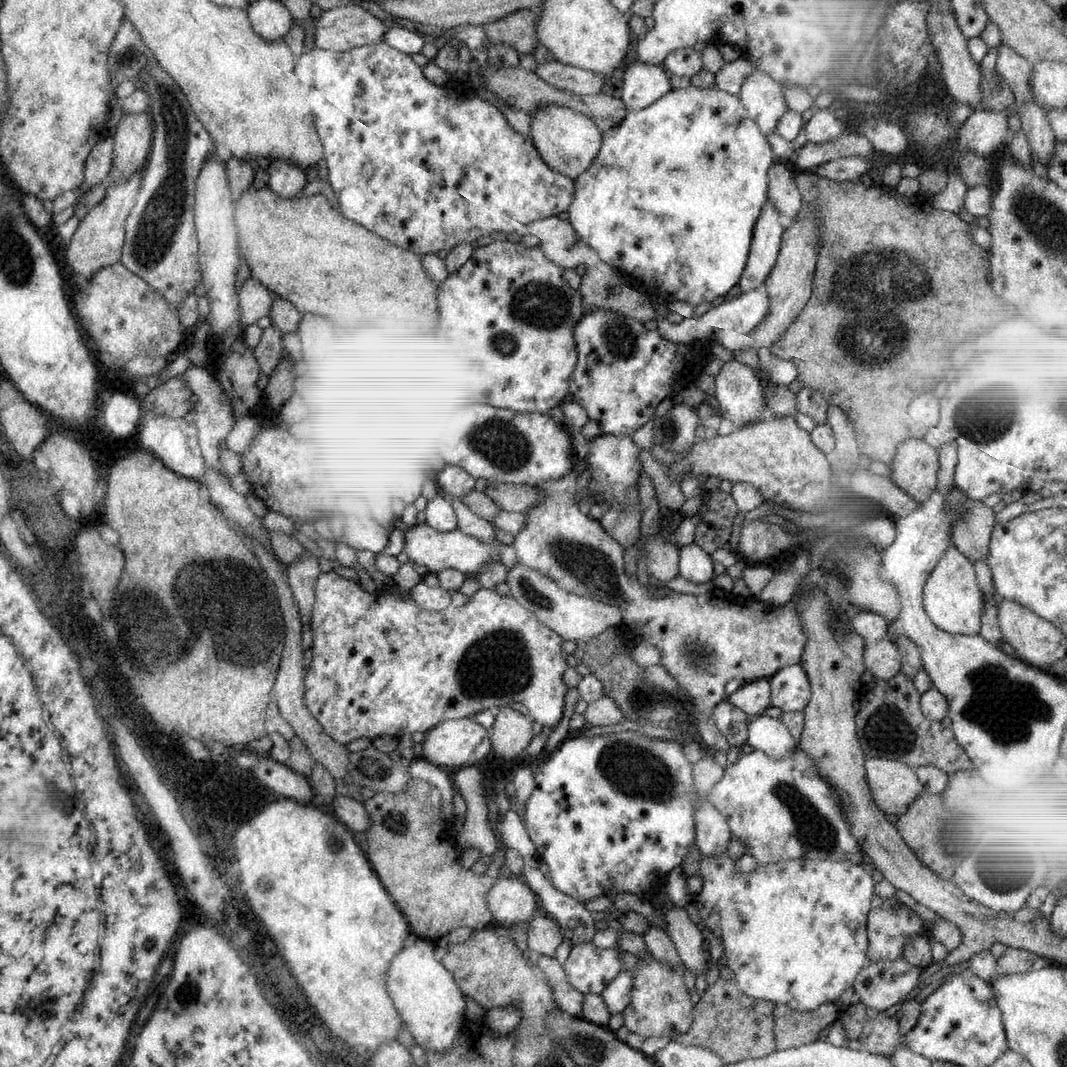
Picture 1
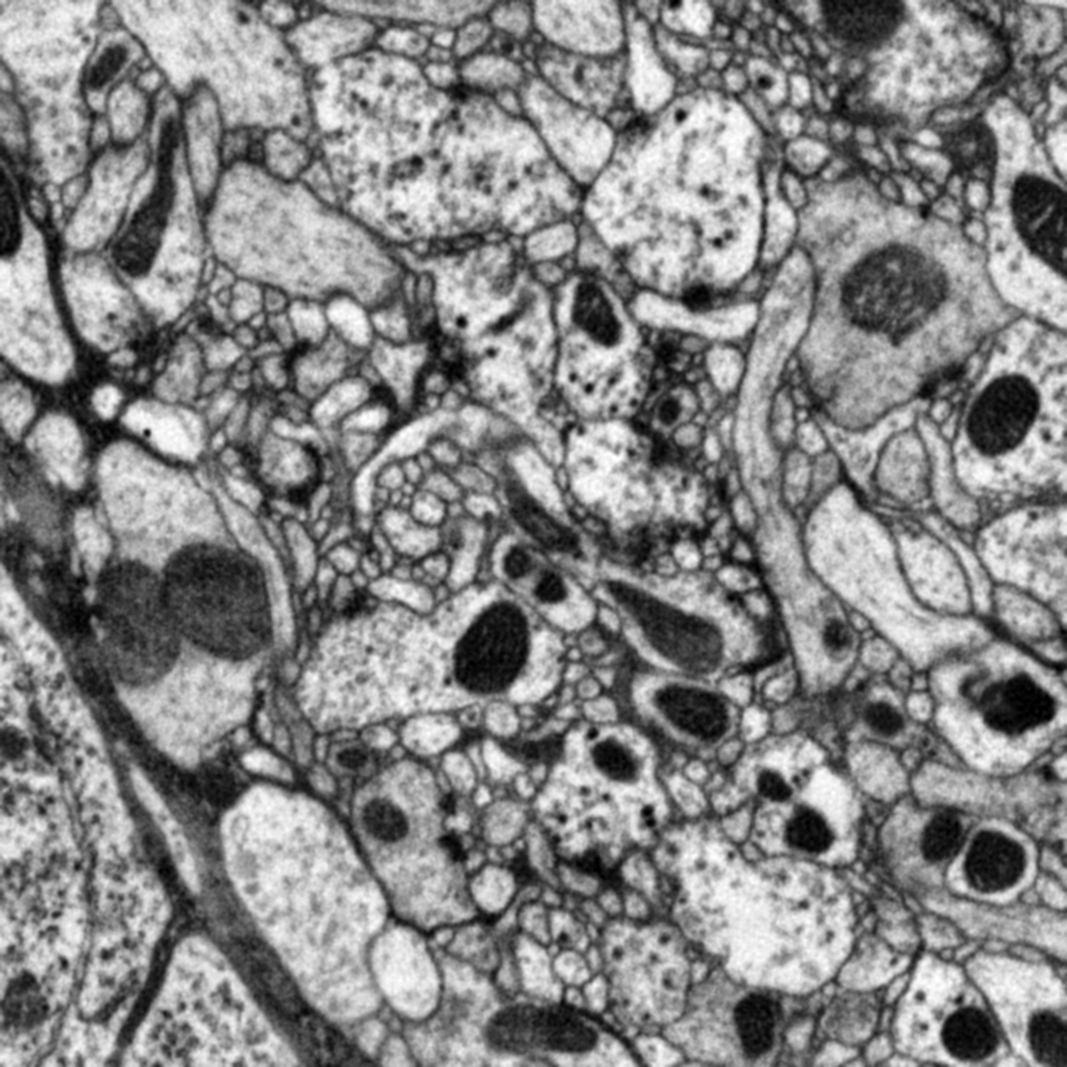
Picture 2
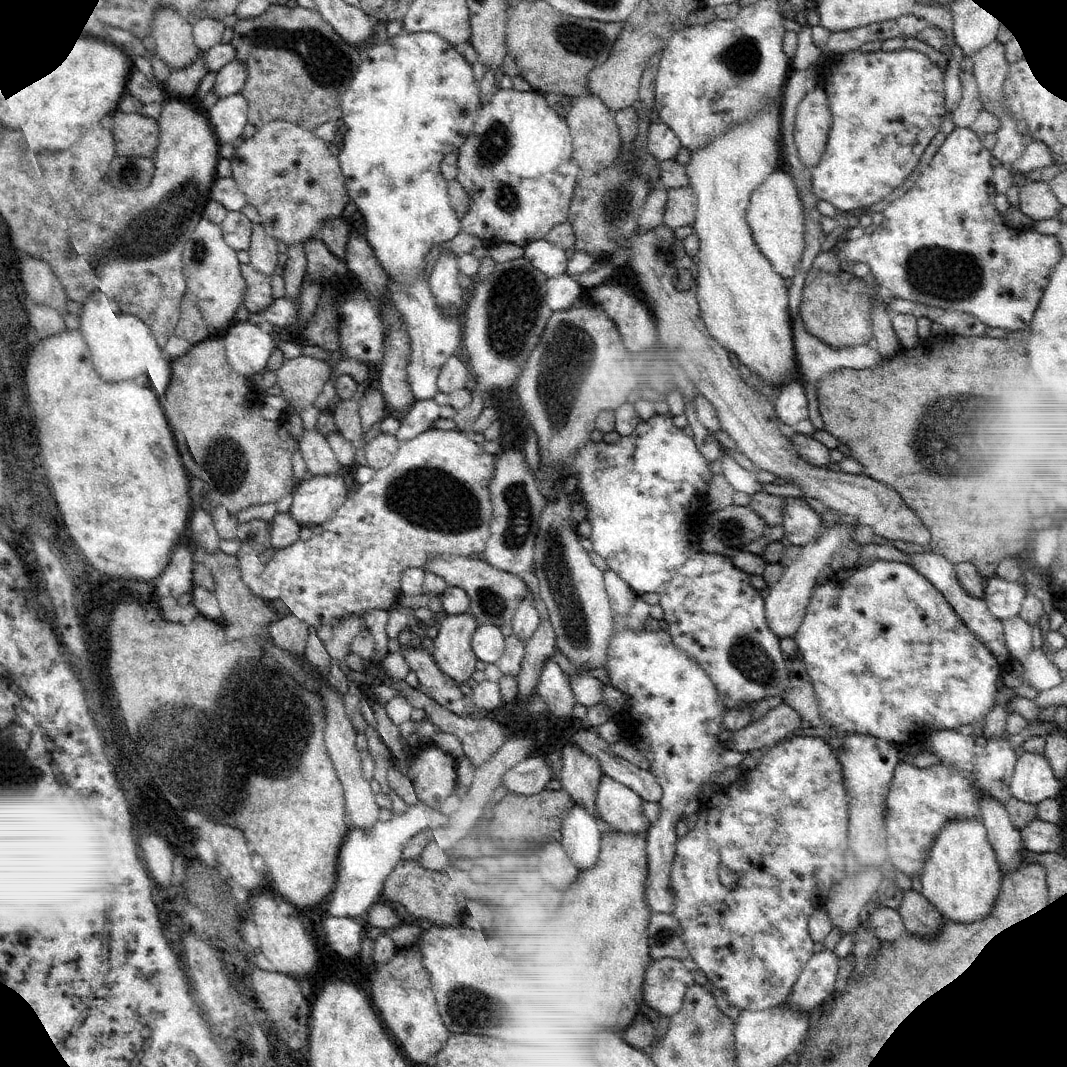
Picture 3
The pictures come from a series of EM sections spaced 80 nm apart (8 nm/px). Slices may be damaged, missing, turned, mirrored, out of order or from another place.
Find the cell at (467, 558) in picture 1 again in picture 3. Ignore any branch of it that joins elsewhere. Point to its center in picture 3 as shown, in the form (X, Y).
(452, 652)

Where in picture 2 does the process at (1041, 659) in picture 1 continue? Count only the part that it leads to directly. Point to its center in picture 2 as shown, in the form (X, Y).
(1024, 617)

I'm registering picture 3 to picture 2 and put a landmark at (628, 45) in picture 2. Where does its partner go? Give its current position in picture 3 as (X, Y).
(968, 799)

